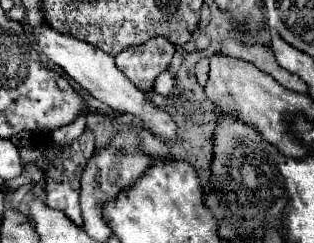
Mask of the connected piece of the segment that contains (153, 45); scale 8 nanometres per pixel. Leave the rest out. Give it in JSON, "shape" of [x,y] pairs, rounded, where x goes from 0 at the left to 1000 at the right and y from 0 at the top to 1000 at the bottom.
{"shape":[[[490,152],[459,177],[459,193],[414,193],[376,218],[369,276],[414,325],[427,350],[471,383],[484,374],[490,325],[535,276],[554,226],[554,185],[522,152]]]}

